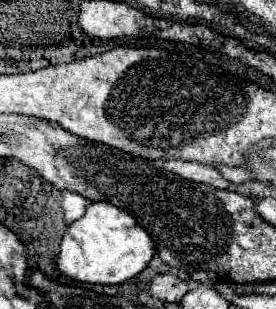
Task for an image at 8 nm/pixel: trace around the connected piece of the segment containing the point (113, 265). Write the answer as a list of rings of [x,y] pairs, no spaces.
[[[89,202],[83,218],[73,222],[63,240],[57,260],[59,270],[79,282],[121,284],[145,270],[155,254],[151,236],[135,222],[135,218],[109,202]]]

